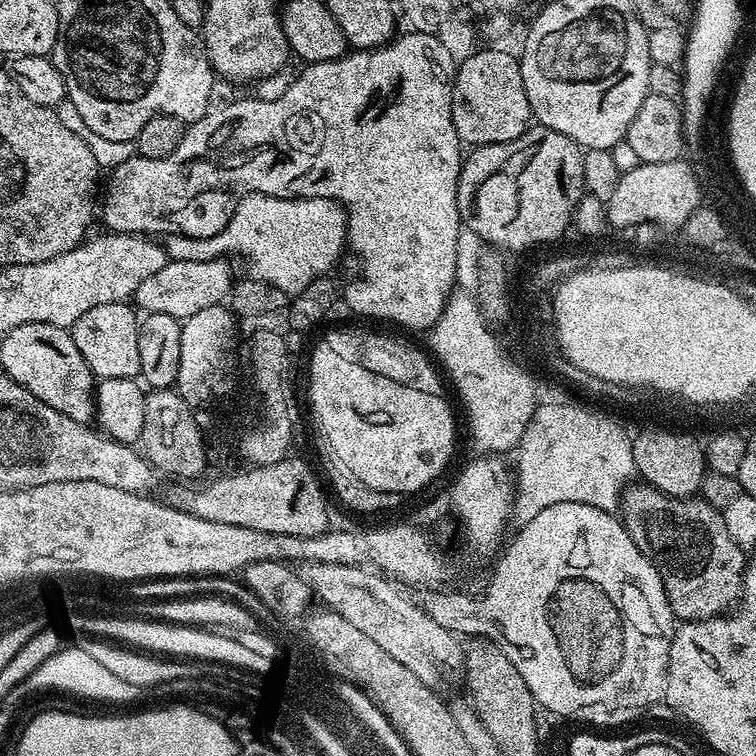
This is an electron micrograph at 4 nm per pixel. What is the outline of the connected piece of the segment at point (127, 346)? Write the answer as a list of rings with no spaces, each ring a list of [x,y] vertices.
[[[106,302],[106,306],[94,306],[94,310],[86,310],[78,322],[70,329],[74,338],[74,346],[78,346],[78,354],[90,366],[93,377],[136,378],[140,376],[138,362],[138,330],[140,320],[138,312],[128,302]]]

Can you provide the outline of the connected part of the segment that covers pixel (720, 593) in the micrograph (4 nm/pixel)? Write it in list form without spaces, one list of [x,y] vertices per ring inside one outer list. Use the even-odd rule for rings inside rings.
[[[632,482],[620,495],[618,516],[630,538],[634,538],[634,546],[638,546],[638,550],[642,550],[642,554],[646,554],[646,558],[658,570],[670,610],[677,621],[709,620],[723,616],[739,601],[744,586],[746,552],[726,530],[721,509],[708,504],[703,498],[667,496],[651,484]]]

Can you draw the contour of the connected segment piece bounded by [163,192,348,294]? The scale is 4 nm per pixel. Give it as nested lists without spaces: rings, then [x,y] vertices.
[[[251,192],[238,202],[226,230],[214,234],[214,238],[186,238],[170,236],[163,241],[169,260],[206,262],[236,256],[244,256],[247,270],[253,277],[273,283],[289,294],[306,290],[310,282],[320,276],[328,276],[331,268],[341,263],[348,239],[348,217],[335,200],[310,198],[287,200]]]

